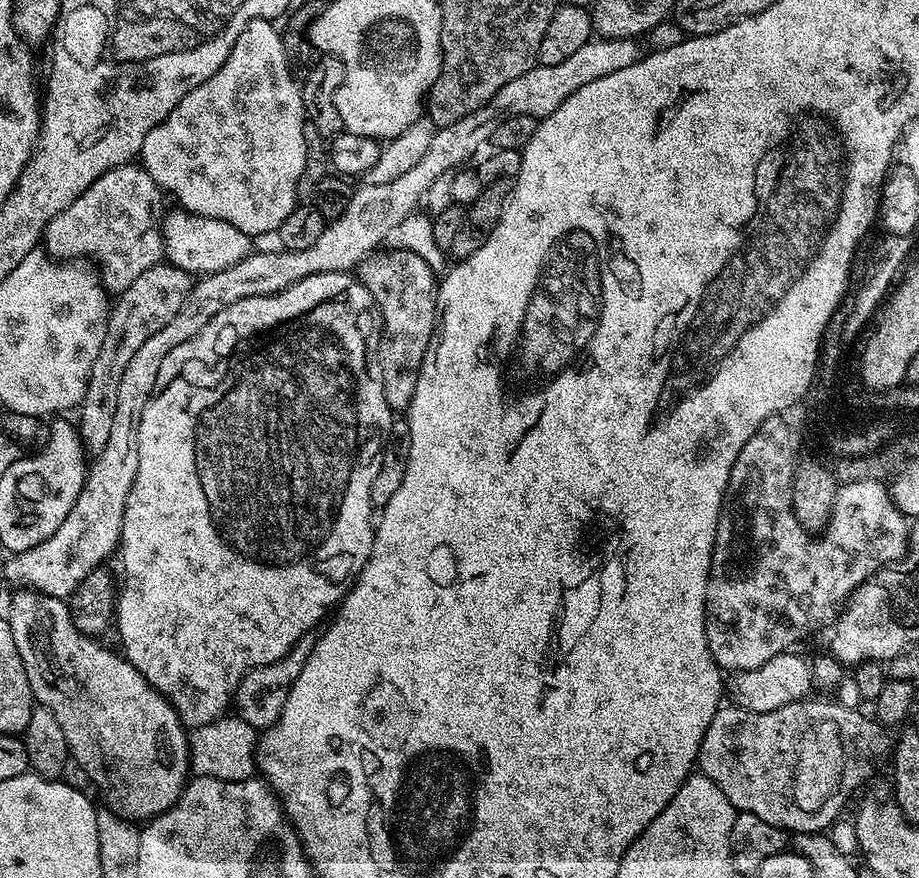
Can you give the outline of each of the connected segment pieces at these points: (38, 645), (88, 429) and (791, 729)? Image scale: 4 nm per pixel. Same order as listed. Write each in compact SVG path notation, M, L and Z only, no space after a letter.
M20 588L12 598L8 621L11 626L11 633L14 635L14 644L18 647L18 654L22 658L23 666L26 669L27 681L30 683L33 699L44 707L58 720L62 727L62 734L66 737L69 755L71 759L84 770L85 774L100 788L107 802L107 807L117 816L130 822L144 822L159 816L167 809L176 804L184 791L184 785L190 776L190 765L188 762L188 732L182 724L176 708L149 681L137 670L123 655L112 652L102 646L97 639L82 634L75 626L72 615L69 613L67 603L57 596L46 595L37 592L32 588Z
M161 262L150 266L150 270L142 270L142 274L138 274L138 278L134 278L134 282L130 282L130 286L115 297L108 314L106 338L102 338L102 346L98 346L98 358L94 358L90 382L86 382L86 394L78 406L80 440L89 453L98 454L110 440L114 410L118 410L118 389L130 358L134 358L138 346L142 346L146 338L158 334L158 330L162 330L162 326L166 326L166 322L182 310L193 283L189 273L173 264Z
M803 698L792 701L782 706L780 709L770 710L766 713L750 712L742 707L722 706L714 714L706 734L702 738L702 746L698 757L698 768L701 773L709 776L716 785L726 794L727 800L735 806L737 811L754 813L764 822L769 822L776 828L782 828L786 832L824 832L841 819L840 811L844 808L844 803L848 800L848 795L871 774L872 768L867 764L867 760L876 760L879 756L886 757L890 752L890 742L888 744L889 729L881 725L878 719L871 715L863 716L860 710L853 710L837 702L827 704L824 700L812 700L813 698Z

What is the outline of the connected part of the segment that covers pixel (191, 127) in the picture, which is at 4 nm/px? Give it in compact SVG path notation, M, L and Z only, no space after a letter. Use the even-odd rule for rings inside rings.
M270 20L250 21L242 30L242 34L238 34L238 42L234 42L234 50L230 50L230 58L226 58L226 62L220 67L220 72L211 76L205 84L195 88L190 94L186 94L186 98L182 98L182 102L178 102L178 106L174 106L174 110L170 110L170 114L164 121L152 127L150 134L146 134L146 142L139 155L142 167L152 175L156 185L165 193L173 192L180 199L181 204L179 205L183 209L196 212L200 216L209 216L210 218L218 218L222 222L230 222L230 226L242 230L250 238L264 236L267 232L275 233L282 226L282 222L286 222L286 214L290 214L296 209L298 178L302 178L302 170L306 166L306 154L308 153L309 137L304 136L304 128L306 132L304 94L298 80L292 77L292 72L288 69L288 56L284 53L284 40L280 37L276 26ZM231 80L232 92L219 92L219 88L223 84L230 83Z

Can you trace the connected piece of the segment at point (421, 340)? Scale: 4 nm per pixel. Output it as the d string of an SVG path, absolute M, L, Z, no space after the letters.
M391 247L371 252L361 261L358 279L366 286L366 290L370 290L382 325L380 365L386 402L394 410L407 410L412 405L418 374L424 365L428 347L432 344L432 337L436 334L438 276L429 264L409 248Z

